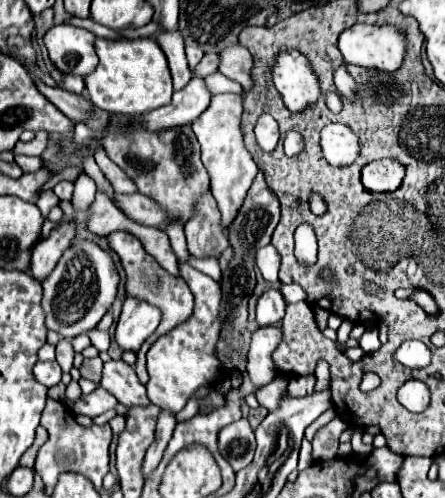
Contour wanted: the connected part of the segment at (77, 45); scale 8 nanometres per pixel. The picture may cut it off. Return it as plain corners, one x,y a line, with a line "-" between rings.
58,24
46,32
44,44
48,48
50,60
62,74
88,76
98,66
94,34
84,28

